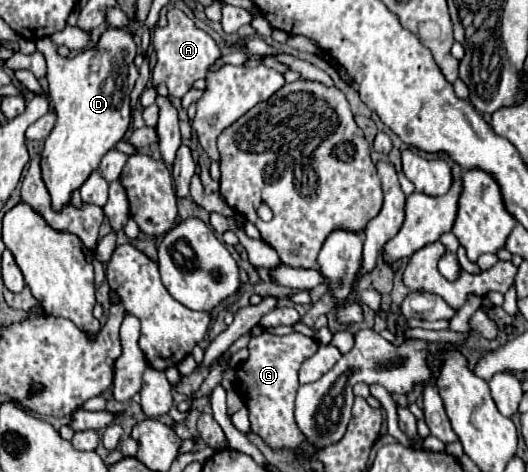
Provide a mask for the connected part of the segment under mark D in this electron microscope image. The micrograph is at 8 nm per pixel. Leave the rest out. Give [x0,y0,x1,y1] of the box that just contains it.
[35,26,138,210]

